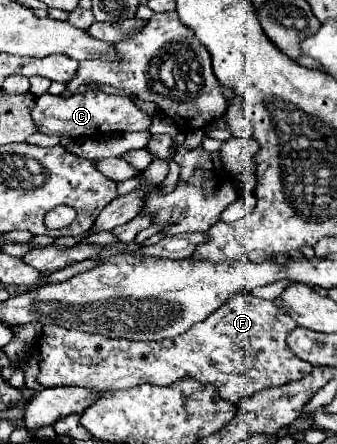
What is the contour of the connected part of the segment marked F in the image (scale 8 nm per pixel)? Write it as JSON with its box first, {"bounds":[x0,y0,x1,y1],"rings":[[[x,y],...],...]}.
{"bounds":[36,293,312,403],"rings":[[[250,293],[236,295],[234,299],[226,301],[218,311],[214,311],[206,321],[196,323],[184,335],[176,339],[168,339],[162,343],[156,341],[126,341],[126,339],[108,339],[102,335],[90,335],[84,331],[62,329],[58,325],[46,325],[40,335],[40,361],[38,361],[38,375],[36,381],[42,387],[90,387],[98,391],[106,389],[128,389],[142,383],[154,383],[160,387],[168,387],[180,379],[196,379],[200,383],[214,385],[218,395],[230,403],[238,403],[244,397],[250,397],[262,389],[278,387],[296,379],[302,379],[312,371],[308,363],[296,359],[292,351],[288,351],[286,337],[296,327],[296,323],[274,303],[258,299]]]}

